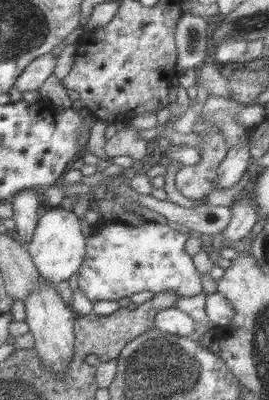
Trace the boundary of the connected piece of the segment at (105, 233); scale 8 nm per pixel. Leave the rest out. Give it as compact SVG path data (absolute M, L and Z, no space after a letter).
M120 219L100 220L92 225L90 237L88 237L88 257L79 273L78 286L94 302L102 300L122 300L144 291L150 291L155 295L166 292L175 292L180 297L199 296L204 292L202 274L194 264L194 253L186 248L190 242L189 230L178 227L172 228L171 224L162 224L154 221L142 225L122 222Z

